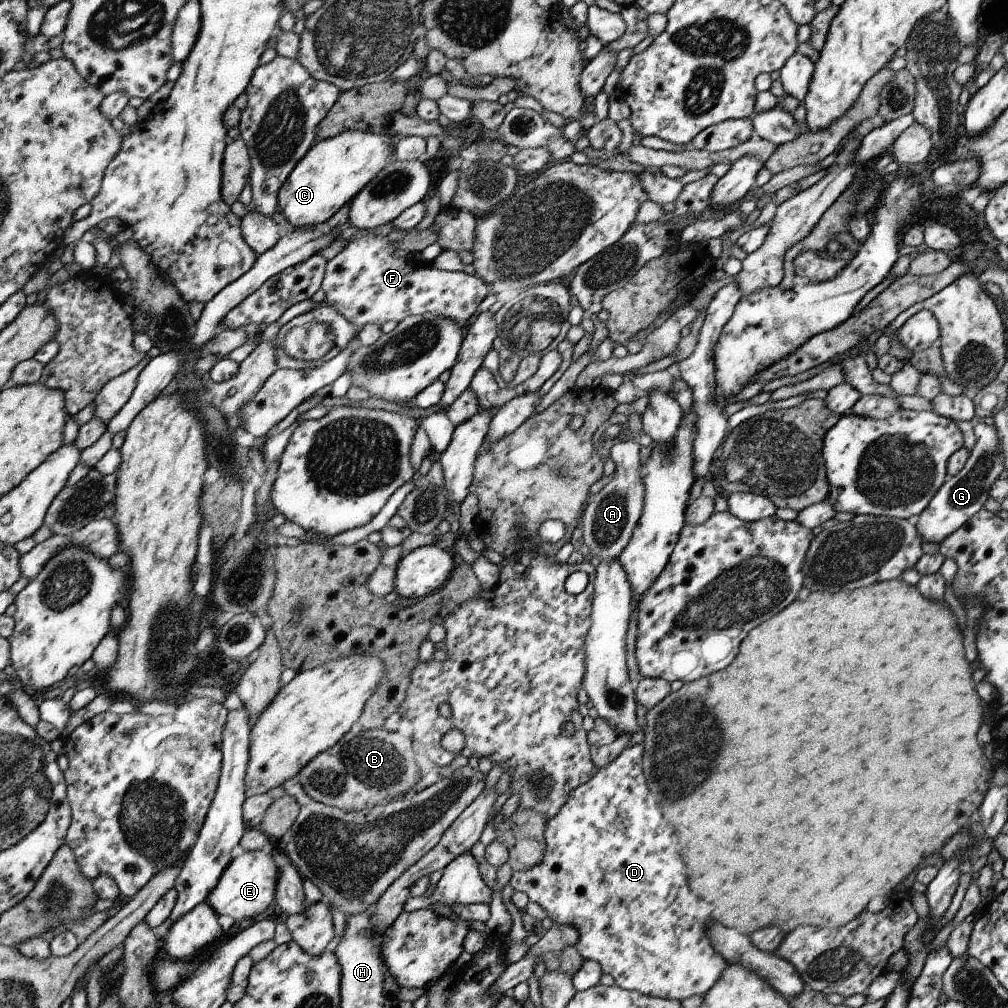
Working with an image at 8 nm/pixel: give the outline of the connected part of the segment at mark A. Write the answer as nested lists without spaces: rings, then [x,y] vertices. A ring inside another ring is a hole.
[[[632,413],[627,416],[627,429],[631,440],[619,441],[609,456],[614,462],[615,471],[612,479],[591,500],[583,512],[582,534],[584,551],[598,556],[601,561],[609,561],[619,556],[622,549],[630,542],[630,537],[643,509],[644,485],[640,474],[640,445],[636,441],[642,432],[641,414]]]

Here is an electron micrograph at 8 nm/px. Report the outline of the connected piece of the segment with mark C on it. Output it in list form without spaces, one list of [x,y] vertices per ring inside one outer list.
[[[349,130],[338,136],[314,143],[298,161],[277,194],[284,218],[295,226],[325,226],[346,202],[354,199],[372,177],[393,158],[395,148],[388,146],[388,132],[373,133]]]

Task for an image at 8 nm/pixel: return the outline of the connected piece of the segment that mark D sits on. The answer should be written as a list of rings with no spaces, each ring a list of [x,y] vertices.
[[[628,745],[608,766],[599,768],[598,772],[583,785],[572,789],[568,800],[561,805],[560,810],[546,823],[545,853],[540,864],[537,864],[529,871],[515,871],[509,884],[514,891],[522,891],[528,895],[532,902],[537,902],[546,910],[546,914],[557,923],[572,925],[577,931],[577,941],[575,947],[586,960],[591,960],[600,964],[601,971],[610,974],[615,980],[615,984],[620,988],[629,991],[638,991],[644,995],[662,997],[663,999],[676,999],[683,1001],[688,997],[698,995],[704,996],[714,983],[719,980],[719,976],[728,966],[727,960],[714,950],[710,941],[704,936],[704,924],[710,920],[710,914],[714,910],[712,904],[698,900],[690,888],[688,888],[688,870],[684,862],[680,860],[680,848],[674,834],[674,828],[670,822],[664,820],[660,814],[660,807],[657,805],[652,793],[648,790],[645,776],[642,770],[642,759],[644,745]]]

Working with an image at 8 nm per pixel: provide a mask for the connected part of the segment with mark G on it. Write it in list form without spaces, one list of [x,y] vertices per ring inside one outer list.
[[[983,420],[974,421],[973,433],[976,435],[976,444],[971,450],[964,468],[956,476],[946,479],[946,482],[932,497],[928,506],[914,519],[916,530],[919,531],[923,542],[941,542],[956,532],[969,518],[972,518],[986,502],[989,490],[998,479],[998,475],[1005,469],[1000,452],[999,435],[994,426],[988,426]]]

